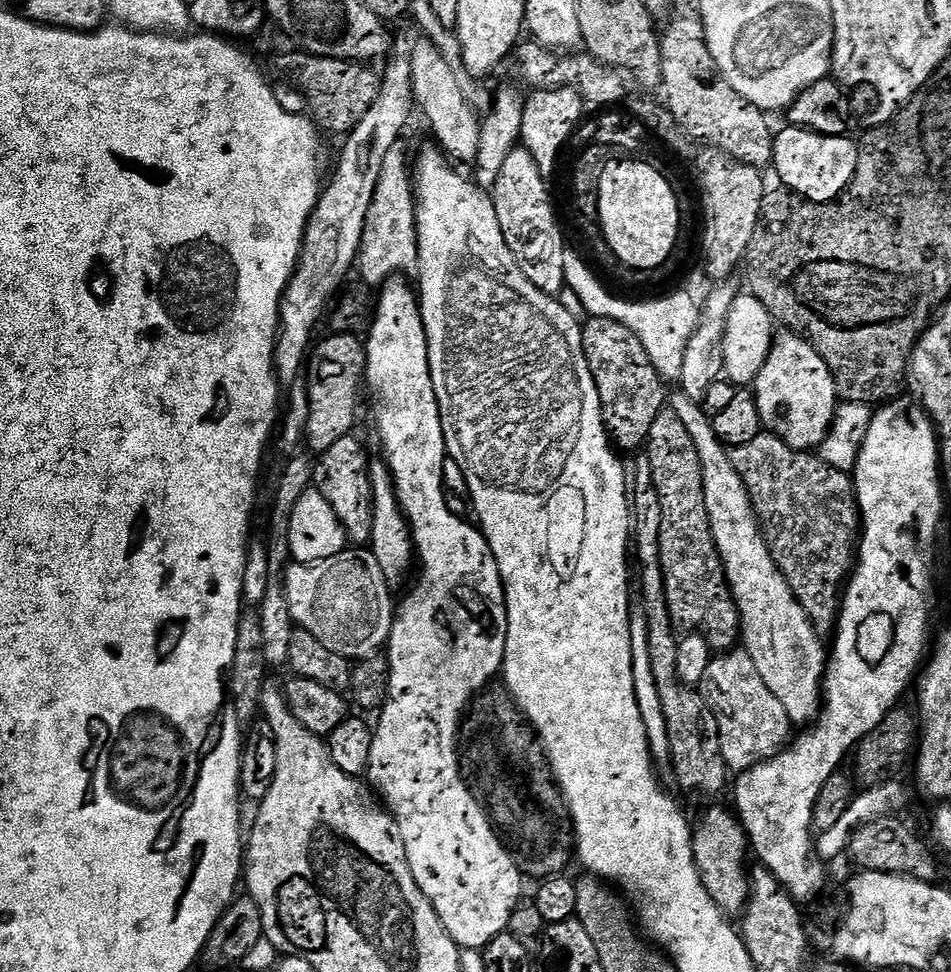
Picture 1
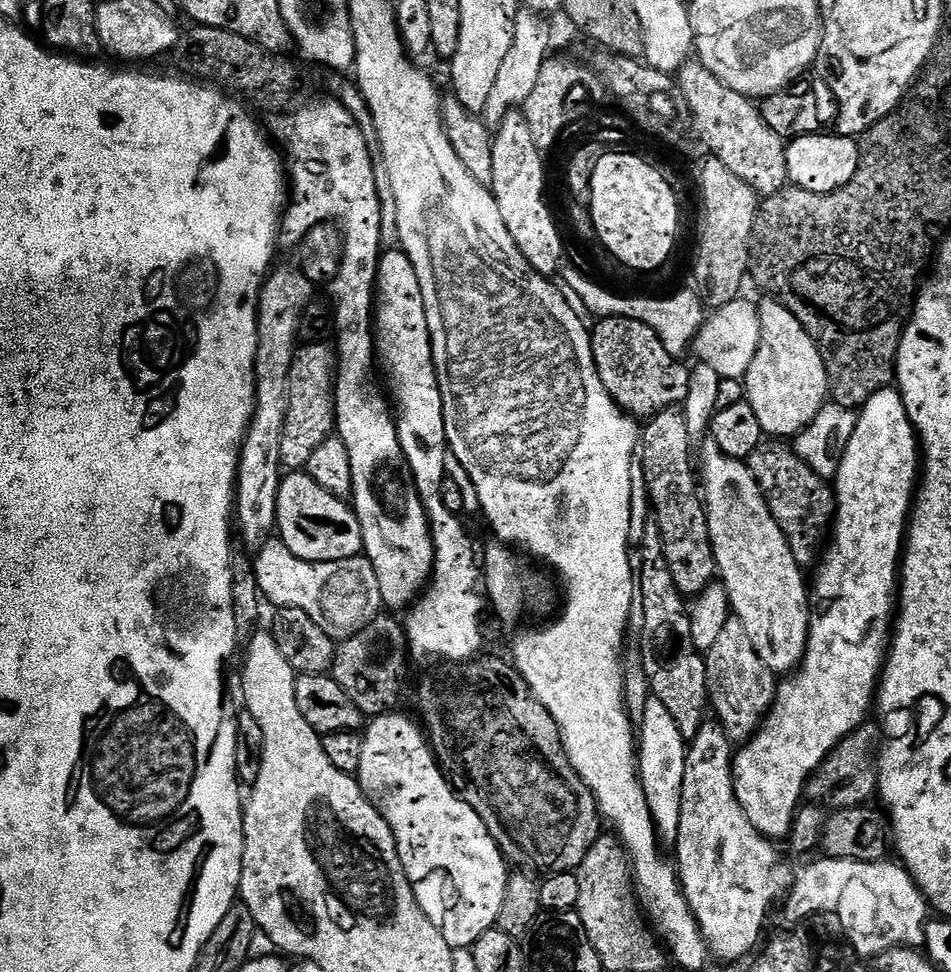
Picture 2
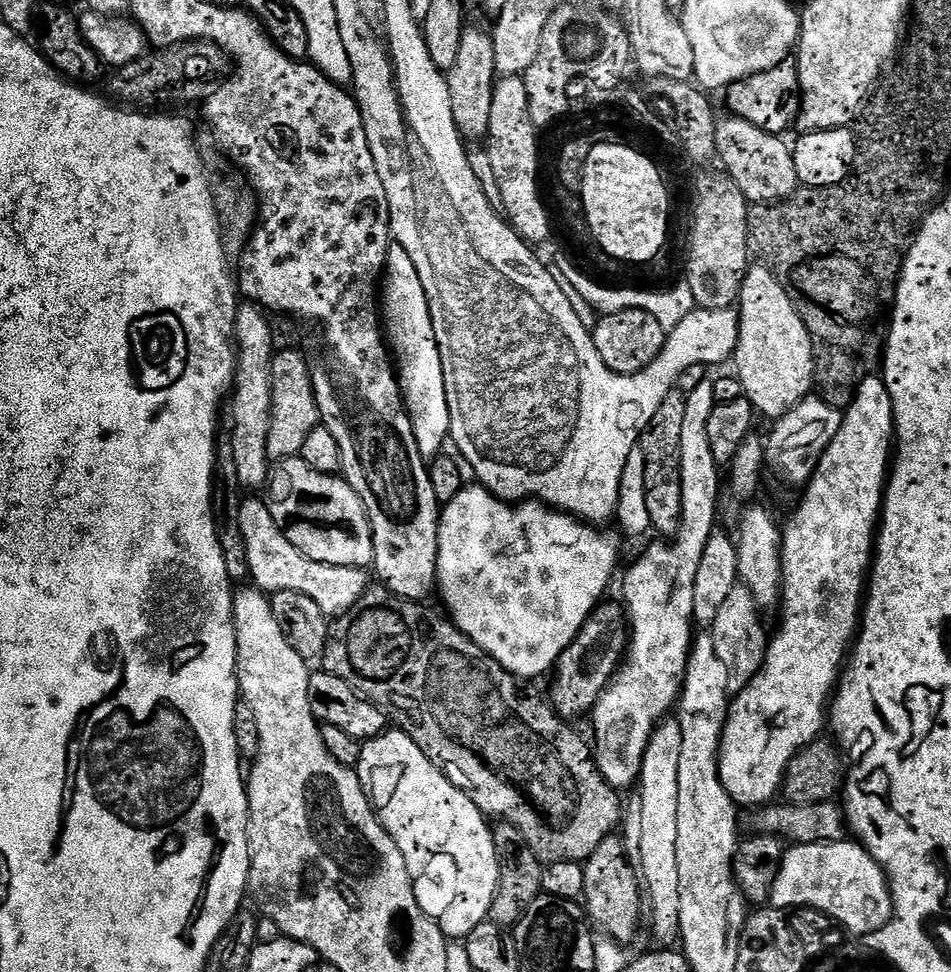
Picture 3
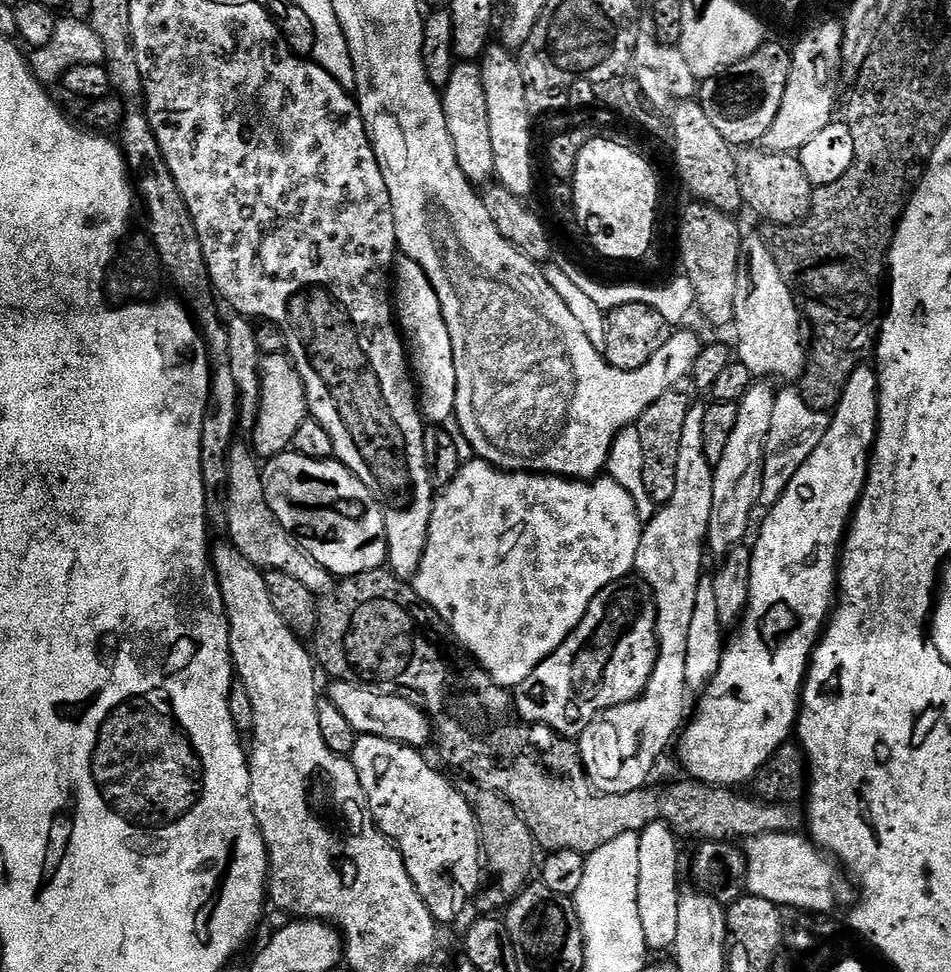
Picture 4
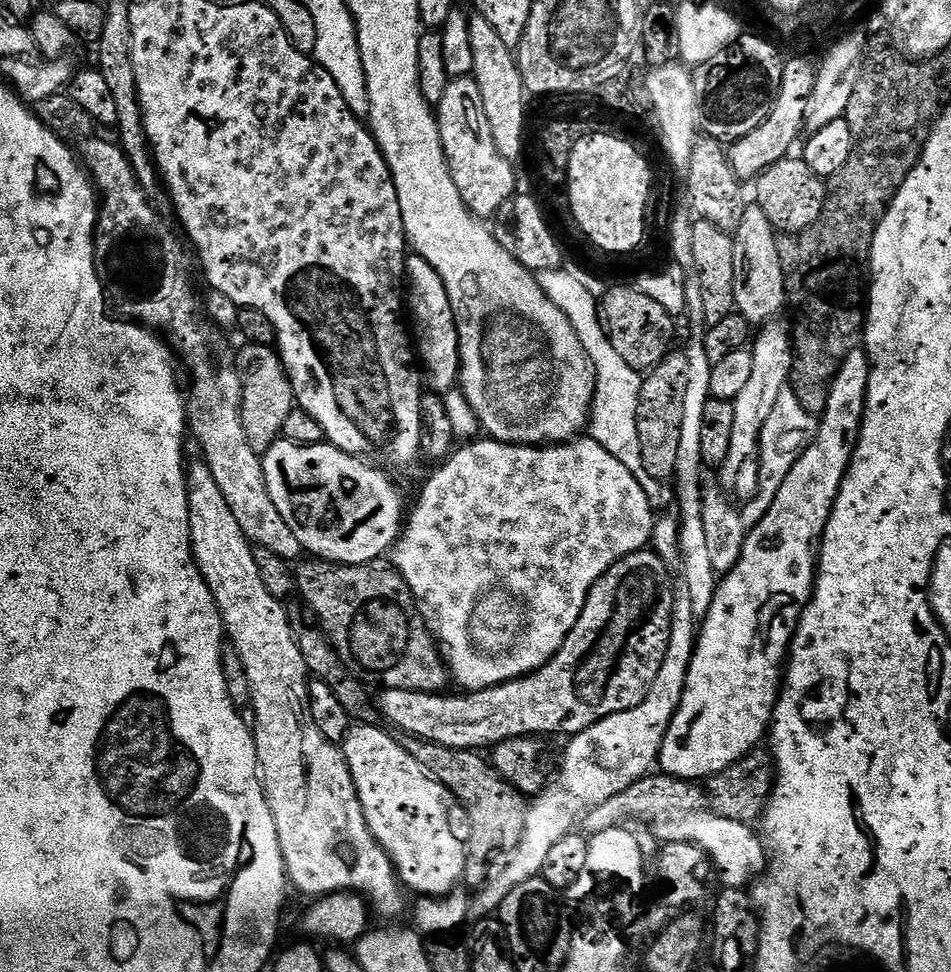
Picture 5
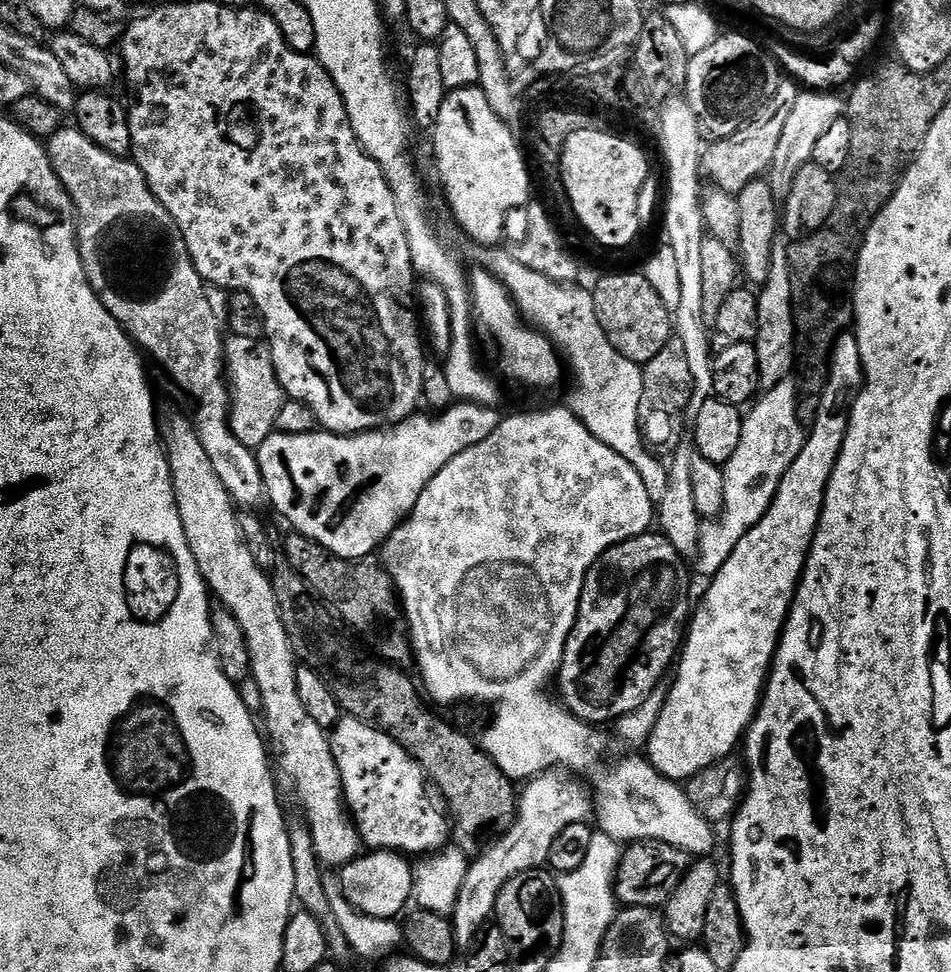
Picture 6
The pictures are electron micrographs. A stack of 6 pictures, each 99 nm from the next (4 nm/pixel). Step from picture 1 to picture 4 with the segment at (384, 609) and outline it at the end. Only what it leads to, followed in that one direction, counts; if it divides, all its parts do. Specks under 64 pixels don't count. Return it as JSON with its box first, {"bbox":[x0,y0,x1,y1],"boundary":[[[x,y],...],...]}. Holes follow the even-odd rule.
{"bbox":[226,443,332,594],"boundary":[[[234,443],[232,453],[228,456],[228,466],[230,474],[226,531],[230,534],[229,541],[257,568],[289,574],[317,594],[327,591],[332,584],[331,573],[328,573],[295,542],[267,504],[266,490],[263,489],[261,476],[262,468],[251,447],[247,443]]]}

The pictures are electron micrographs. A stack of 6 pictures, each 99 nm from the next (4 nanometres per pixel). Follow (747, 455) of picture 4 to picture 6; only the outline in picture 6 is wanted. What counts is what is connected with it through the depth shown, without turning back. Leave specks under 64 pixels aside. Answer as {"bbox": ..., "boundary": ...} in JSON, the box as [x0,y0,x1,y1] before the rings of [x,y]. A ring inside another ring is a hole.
{"bbox":[753,242,796,390],"boundary":[[[778,242],[772,247],[767,280],[757,293],[758,334],[753,341],[758,354],[760,385],[766,390],[787,379],[795,365],[796,324],[793,322],[792,296],[788,248],[785,243]]]}

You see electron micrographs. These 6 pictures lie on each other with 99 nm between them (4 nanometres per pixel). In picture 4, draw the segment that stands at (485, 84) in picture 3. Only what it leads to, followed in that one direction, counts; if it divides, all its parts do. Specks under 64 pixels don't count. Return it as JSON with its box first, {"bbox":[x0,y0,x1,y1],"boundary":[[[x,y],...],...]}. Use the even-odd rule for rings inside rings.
{"bbox":[442,62,496,185],"boundary":[[[460,62],[450,74],[450,82],[442,89],[446,126],[454,142],[454,154],[462,174],[473,185],[487,185],[496,175],[494,145],[490,143],[490,114],[486,111],[486,90],[482,90],[482,74],[479,63]]]}

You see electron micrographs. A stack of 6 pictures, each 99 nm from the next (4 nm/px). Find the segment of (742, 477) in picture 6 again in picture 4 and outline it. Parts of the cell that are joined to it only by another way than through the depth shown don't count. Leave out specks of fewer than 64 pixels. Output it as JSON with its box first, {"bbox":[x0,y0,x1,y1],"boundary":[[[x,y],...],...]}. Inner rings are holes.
{"bbox":[760,386,829,506],"boundary":[[[784,386],[777,391],[774,418],[770,427],[768,444],[765,446],[764,488],[761,490],[760,504],[771,506],[780,500],[780,495],[790,486],[794,474],[814,454],[818,442],[826,438],[829,413],[811,408],[799,391],[792,386]]]}

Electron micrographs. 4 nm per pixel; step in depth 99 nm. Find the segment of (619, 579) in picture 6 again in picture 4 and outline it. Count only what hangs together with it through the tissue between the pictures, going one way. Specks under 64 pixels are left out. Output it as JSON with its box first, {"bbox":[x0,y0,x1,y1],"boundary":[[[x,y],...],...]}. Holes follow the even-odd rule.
{"bbox":[326,575,658,750],"boundary":[[[635,575],[626,576],[622,580],[616,580],[610,586],[606,586],[602,590],[598,590],[598,594],[594,598],[594,602],[590,602],[590,606],[586,610],[586,614],[582,618],[582,622],[578,622],[578,626],[566,638],[566,642],[562,642],[562,646],[558,646],[558,650],[554,650],[552,656],[547,656],[537,668],[530,674],[530,678],[526,678],[521,684],[517,684],[514,689],[514,712],[521,721],[530,724],[544,724],[548,728],[554,729],[559,736],[569,738],[579,738],[585,730],[606,710],[610,710],[614,706],[622,706],[631,700],[637,700],[646,690],[646,686],[650,682],[650,678],[654,674],[654,666],[656,665],[656,654],[658,645],[656,643],[656,599],[652,596],[652,587],[644,580],[637,578]],[[332,680],[329,685],[326,699],[346,717],[346,722],[350,722],[350,726],[354,726],[360,736],[377,736],[417,750],[424,750],[427,744],[433,743],[434,721],[429,713],[412,701],[401,696],[375,692],[373,688],[364,688],[354,682]]]}

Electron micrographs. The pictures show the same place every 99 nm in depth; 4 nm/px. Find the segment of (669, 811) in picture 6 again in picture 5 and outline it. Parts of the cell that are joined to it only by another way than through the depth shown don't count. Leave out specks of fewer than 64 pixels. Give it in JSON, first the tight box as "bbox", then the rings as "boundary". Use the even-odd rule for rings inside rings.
{"bbox":[659,810,766,889],"boundary":[[[711,810],[690,812],[665,819],[659,828],[661,841],[681,840],[702,849],[712,859],[715,875],[725,888],[747,889],[757,879],[761,869],[765,867],[766,844],[758,835],[757,829],[755,832],[755,827],[742,822],[734,822],[730,818],[722,818]]]}

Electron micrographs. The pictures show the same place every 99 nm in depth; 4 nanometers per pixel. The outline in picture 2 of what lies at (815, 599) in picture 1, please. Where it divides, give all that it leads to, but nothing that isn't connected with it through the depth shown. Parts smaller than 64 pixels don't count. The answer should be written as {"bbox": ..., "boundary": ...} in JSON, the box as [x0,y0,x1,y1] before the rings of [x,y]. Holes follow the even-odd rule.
{"bbox":[746,447,836,566],"boundary":[[[761,447],[748,457],[746,463],[760,487],[770,494],[768,505],[790,542],[790,550],[794,550],[794,558],[801,566],[815,565],[818,560],[815,548],[819,549],[825,543],[826,533],[836,514],[836,493],[833,485],[814,474],[814,470],[810,470],[810,466],[806,466],[806,462],[802,462],[802,458],[798,458],[791,447]]]}

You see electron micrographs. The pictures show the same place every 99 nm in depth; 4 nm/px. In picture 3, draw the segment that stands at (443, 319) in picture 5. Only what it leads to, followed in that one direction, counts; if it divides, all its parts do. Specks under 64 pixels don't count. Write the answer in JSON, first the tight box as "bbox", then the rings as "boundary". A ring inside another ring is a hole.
{"bbox":[382,242,450,458],"boundary":[[[395,242],[389,243],[384,274],[382,277],[382,327],[386,343],[394,357],[394,367],[400,381],[400,393],[404,399],[404,409],[414,430],[414,438],[418,442],[418,450],[425,458],[435,458],[445,451],[444,440],[449,439],[450,406],[446,402],[446,378],[442,374],[442,354],[438,350],[438,338],[434,338],[434,322],[430,318],[430,302],[426,298],[426,290],[422,287],[422,278],[418,278],[418,266]]]}

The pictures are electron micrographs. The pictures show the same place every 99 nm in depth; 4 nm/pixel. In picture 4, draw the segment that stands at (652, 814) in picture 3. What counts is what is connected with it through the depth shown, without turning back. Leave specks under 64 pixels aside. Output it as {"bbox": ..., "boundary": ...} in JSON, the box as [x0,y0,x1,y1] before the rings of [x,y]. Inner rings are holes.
{"bbox":[638,821,682,951],"boundary":[[[656,821],[639,833],[639,872],[638,872],[638,908],[642,921],[642,930],[645,935],[649,951],[673,949],[678,936],[678,902],[682,895],[682,887],[678,882],[680,870],[680,852],[677,833],[665,821]]]}

